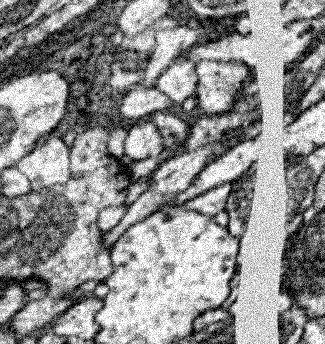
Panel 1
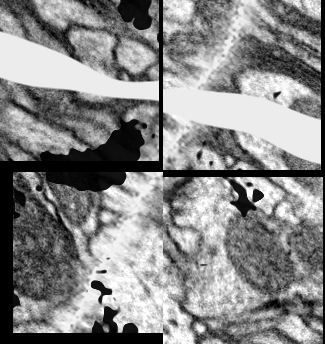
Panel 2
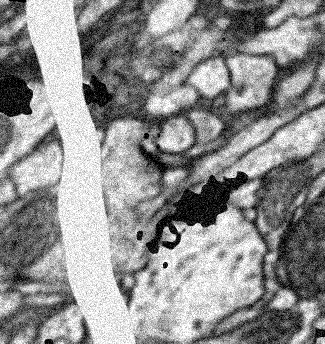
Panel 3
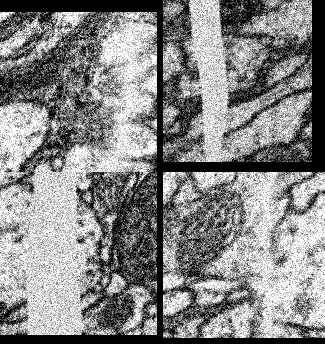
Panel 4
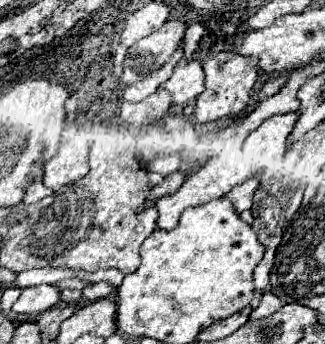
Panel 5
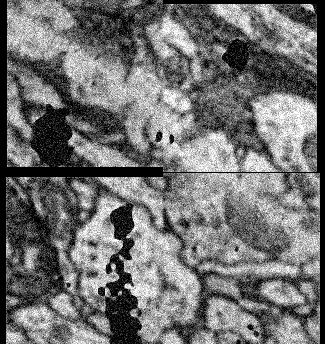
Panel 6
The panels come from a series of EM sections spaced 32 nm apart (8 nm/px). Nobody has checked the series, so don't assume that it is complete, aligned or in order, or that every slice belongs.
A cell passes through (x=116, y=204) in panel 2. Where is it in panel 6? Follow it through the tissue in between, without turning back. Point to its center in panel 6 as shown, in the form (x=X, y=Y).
(x=81, y=190)

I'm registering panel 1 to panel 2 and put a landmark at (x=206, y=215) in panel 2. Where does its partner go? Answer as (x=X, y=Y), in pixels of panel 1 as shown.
(x=94, y=195)

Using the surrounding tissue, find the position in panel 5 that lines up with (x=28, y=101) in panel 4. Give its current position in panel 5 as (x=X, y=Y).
(x=46, y=78)

